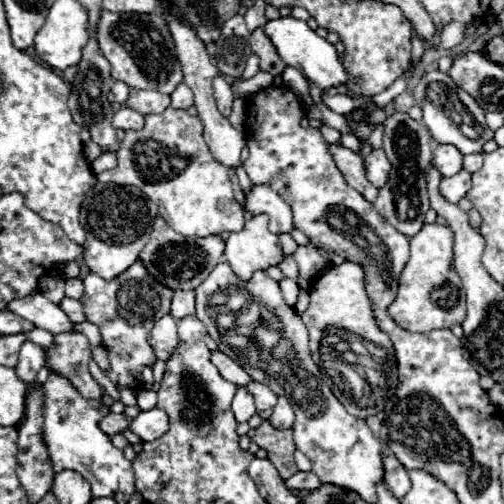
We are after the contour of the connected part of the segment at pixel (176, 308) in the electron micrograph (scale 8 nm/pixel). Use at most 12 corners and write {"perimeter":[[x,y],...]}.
{"perimeter":[[175,292],[169,314],[195,314],[195,292]]}

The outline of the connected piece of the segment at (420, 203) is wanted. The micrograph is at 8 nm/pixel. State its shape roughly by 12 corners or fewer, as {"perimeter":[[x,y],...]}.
{"perimeter":[[405,112],[383,122],[391,162],[375,210],[415,236],[429,210],[431,136]]}

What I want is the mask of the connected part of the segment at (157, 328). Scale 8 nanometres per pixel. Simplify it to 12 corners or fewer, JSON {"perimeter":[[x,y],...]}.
{"perimeter":[[159,318],[149,344],[159,360],[177,346],[177,320]]}

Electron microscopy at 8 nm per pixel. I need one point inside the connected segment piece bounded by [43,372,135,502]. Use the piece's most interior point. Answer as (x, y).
(70, 431)

